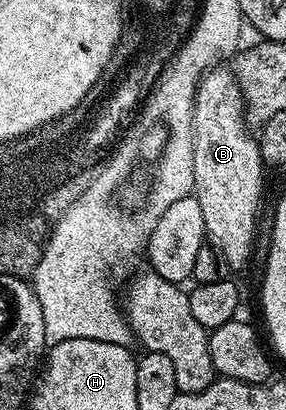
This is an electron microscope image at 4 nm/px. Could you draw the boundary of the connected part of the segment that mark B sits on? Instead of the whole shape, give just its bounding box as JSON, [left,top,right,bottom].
[191,67,265,270]

